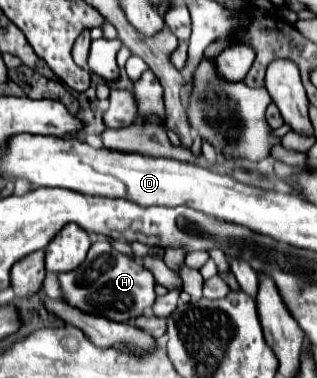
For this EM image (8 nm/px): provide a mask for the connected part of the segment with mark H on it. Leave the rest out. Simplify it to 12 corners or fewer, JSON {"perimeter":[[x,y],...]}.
{"perimeter":[[95,242],[59,276],[63,300],[125,322],[155,302],[153,274]]}

